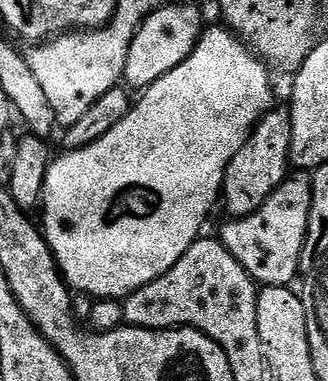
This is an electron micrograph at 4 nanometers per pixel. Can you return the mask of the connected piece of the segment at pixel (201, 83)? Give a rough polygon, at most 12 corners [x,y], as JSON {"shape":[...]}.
{"shape":[[228,26],[50,162],[43,234],[121,301],[183,257],[274,106]]}

